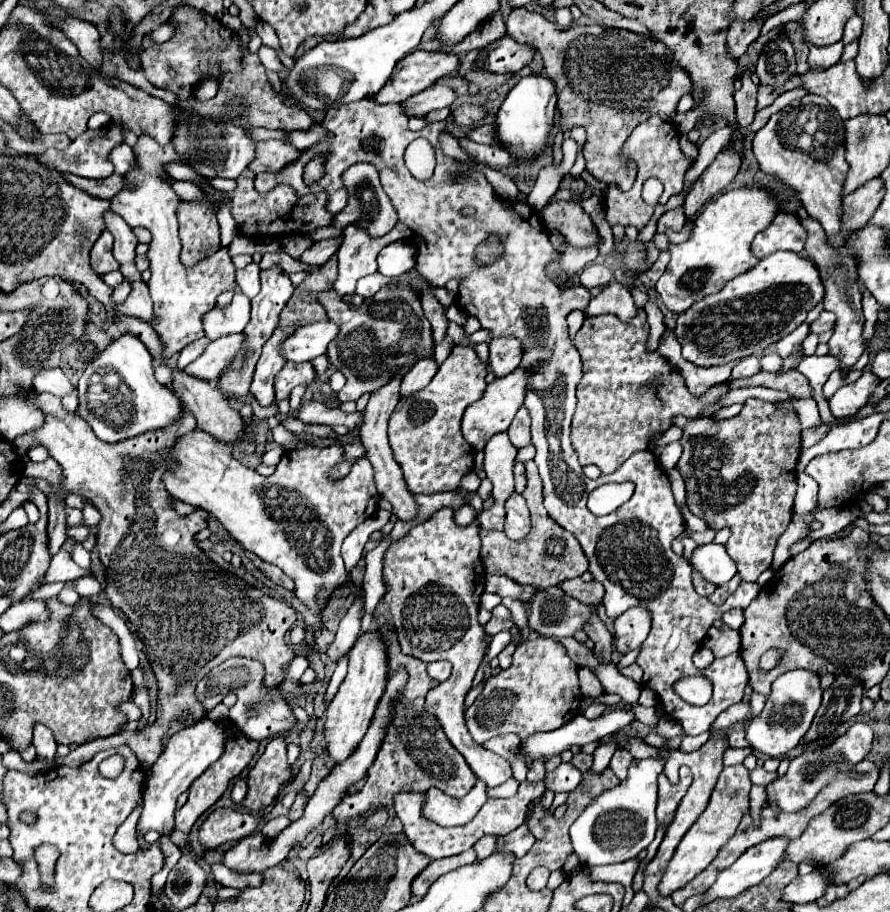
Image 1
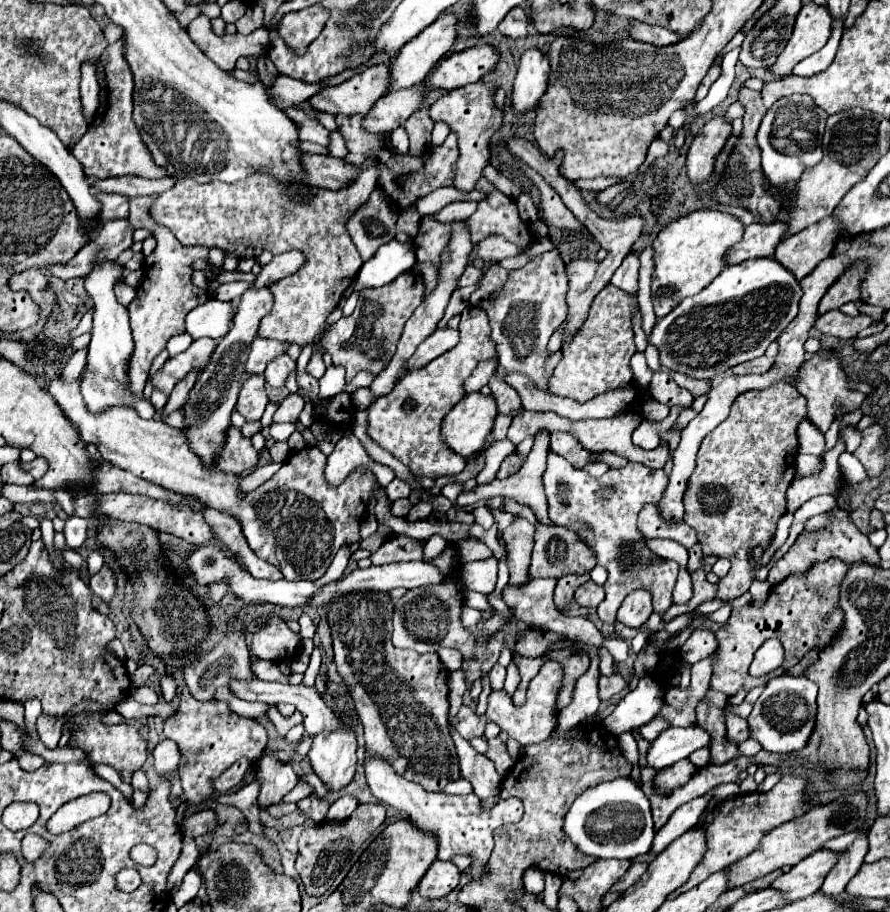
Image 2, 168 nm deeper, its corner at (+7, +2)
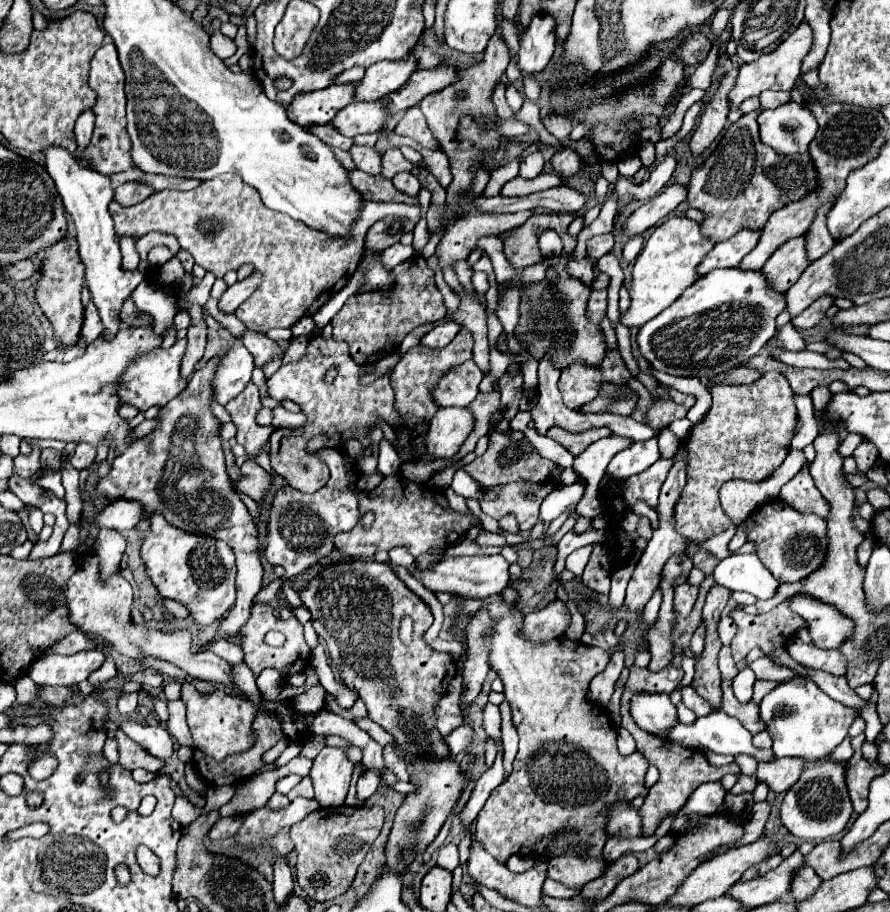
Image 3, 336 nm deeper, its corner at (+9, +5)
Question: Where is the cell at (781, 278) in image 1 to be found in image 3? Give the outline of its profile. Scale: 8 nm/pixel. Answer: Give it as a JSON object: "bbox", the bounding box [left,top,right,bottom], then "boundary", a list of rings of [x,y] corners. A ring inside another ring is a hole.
{"bbox":[636,268,786,378],"boundary":[[[718,268],[702,276],[688,288],[672,306],[660,312],[656,318],[648,320],[636,336],[638,348],[648,364],[656,370],[674,376],[696,376],[714,378],[716,374],[728,372],[730,368],[744,364],[748,358],[756,356],[764,344],[772,338],[776,316],[786,308],[786,296],[772,288],[770,280],[762,270],[742,270],[742,268]]]}

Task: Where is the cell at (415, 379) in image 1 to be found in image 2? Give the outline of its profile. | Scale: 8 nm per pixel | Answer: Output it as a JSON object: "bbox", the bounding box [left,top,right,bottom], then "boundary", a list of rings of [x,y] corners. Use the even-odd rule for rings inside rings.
{"bbox":[408,329,458,369],"boundary":[[[436,329],[426,341],[422,341],[416,349],[416,353],[408,359],[408,369],[420,369],[438,355],[446,353],[450,347],[458,343],[458,331],[454,329]]]}

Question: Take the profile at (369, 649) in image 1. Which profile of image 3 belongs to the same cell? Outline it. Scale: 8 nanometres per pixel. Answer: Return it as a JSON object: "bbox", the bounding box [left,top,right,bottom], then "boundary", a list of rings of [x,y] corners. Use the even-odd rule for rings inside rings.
{"bbox":[310,748,354,808],"boundary":[[[322,748],[314,758],[310,778],[314,782],[316,800],[324,808],[336,808],[344,804],[352,770],[354,764],[348,760],[344,748]]]}

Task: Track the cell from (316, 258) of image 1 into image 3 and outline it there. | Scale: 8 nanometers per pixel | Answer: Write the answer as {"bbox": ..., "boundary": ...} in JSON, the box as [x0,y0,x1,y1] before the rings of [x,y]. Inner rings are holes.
{"bbox":[218,272,264,312],"boundary":[[[252,272],[248,278],[244,278],[242,282],[236,282],[234,286],[230,286],[224,294],[222,294],[222,298],[220,298],[220,302],[218,302],[218,308],[222,310],[222,312],[234,312],[244,300],[248,300],[250,298],[250,294],[260,286],[260,280],[264,278],[264,274],[262,272]]]}

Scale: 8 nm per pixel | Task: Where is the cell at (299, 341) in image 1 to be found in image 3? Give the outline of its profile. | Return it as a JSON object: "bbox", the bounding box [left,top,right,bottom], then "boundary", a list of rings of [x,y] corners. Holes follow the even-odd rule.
{"bbox":[214,340,254,404],"boundary":[[[236,340],[234,346],[228,348],[228,352],[222,356],[220,366],[216,370],[214,378],[216,402],[226,404],[228,400],[236,398],[250,382],[252,370],[254,370],[252,354],[246,350],[246,346],[240,340]]]}

